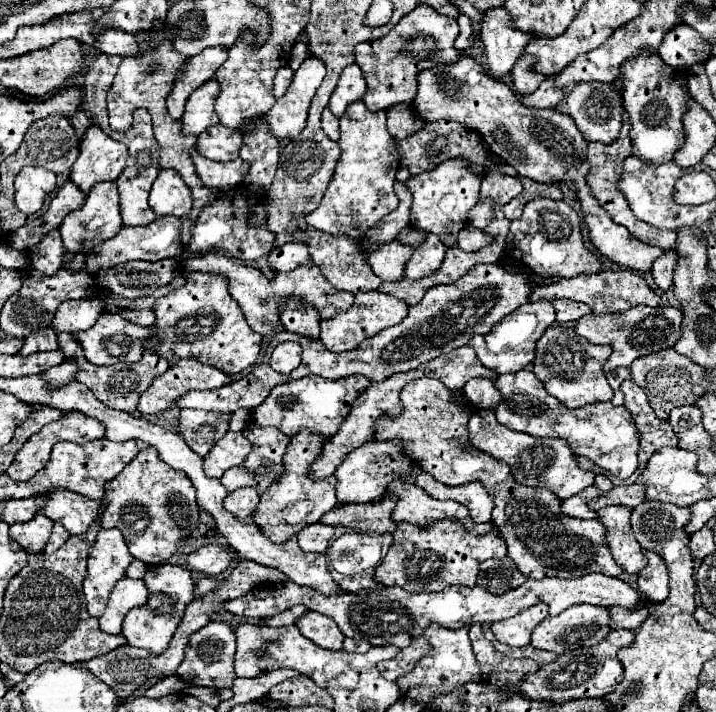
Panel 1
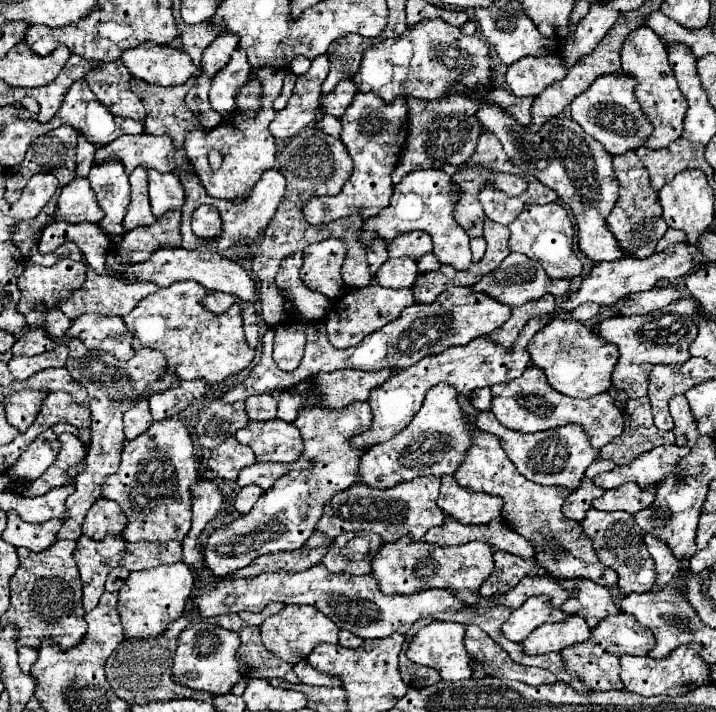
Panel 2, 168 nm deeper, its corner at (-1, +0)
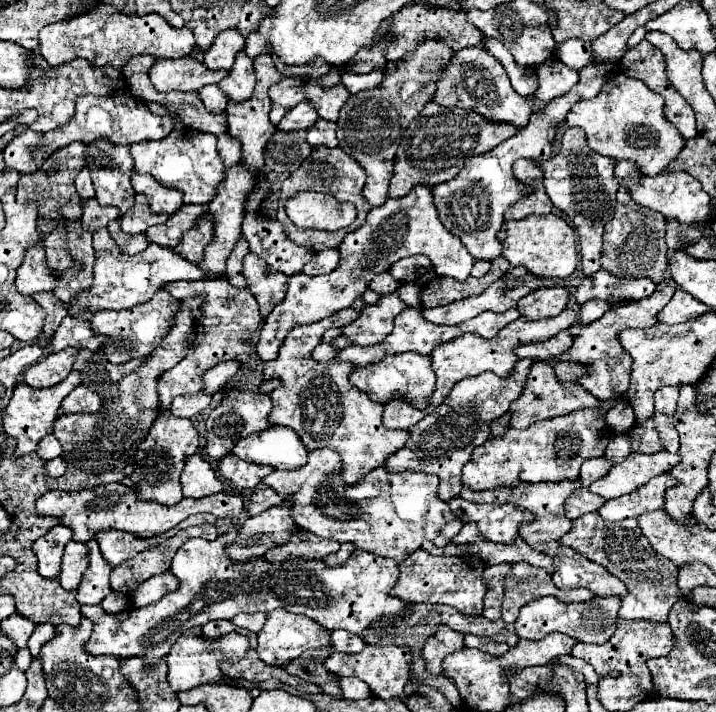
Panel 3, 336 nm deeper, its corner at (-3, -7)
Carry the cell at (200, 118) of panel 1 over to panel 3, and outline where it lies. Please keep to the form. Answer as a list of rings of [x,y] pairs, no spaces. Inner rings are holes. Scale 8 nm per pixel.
[[[239,52],[229,76],[219,82],[219,88],[223,90],[223,94],[227,94],[231,102],[241,104],[247,98],[251,98],[253,86],[255,86],[253,62],[245,56],[245,52]]]

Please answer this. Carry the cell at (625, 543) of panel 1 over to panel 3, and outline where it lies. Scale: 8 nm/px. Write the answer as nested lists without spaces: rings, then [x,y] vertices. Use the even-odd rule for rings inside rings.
[[[597,512],[585,514],[583,518],[573,520],[573,528],[561,538],[565,546],[581,552],[585,558],[605,566],[613,576],[627,584],[629,594],[621,598],[619,618],[633,618],[633,620],[651,620],[651,622],[665,622],[669,608],[681,596],[679,588],[675,586],[677,566],[655,554],[649,540],[641,534],[639,522],[635,518],[625,518],[619,522],[605,522]]]

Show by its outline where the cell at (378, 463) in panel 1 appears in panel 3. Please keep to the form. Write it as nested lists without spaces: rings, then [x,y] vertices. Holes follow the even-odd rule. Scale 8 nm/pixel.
[[[519,360],[513,370],[513,378],[499,378],[491,372],[485,372],[475,378],[465,378],[457,382],[449,396],[427,414],[423,420],[419,420],[409,430],[409,442],[391,454],[383,462],[383,468],[389,474],[397,472],[431,472],[440,478],[438,496],[444,502],[448,502],[453,496],[459,496],[461,486],[461,470],[471,460],[471,454],[477,446],[481,446],[489,436],[489,424],[493,418],[499,418],[509,410],[509,404],[519,396],[519,390],[523,390],[523,376],[531,368],[533,362]]]

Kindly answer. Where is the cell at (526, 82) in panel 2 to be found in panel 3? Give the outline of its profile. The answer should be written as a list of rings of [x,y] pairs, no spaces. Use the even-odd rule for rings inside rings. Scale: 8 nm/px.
[[[547,58],[547,62],[543,62],[543,66],[539,66],[535,74],[539,88],[531,98],[537,98],[541,102],[549,102],[551,98],[569,92],[579,82],[579,74],[563,66],[563,62],[559,62],[557,58]]]

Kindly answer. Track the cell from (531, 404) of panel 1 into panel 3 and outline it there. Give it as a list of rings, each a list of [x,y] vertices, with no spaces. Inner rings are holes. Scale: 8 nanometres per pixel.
[[[533,362],[531,372],[525,378],[525,386],[523,392],[519,394],[517,400],[511,402],[509,414],[511,414],[511,426],[513,428],[529,428],[531,424],[539,422],[539,420],[551,420],[557,416],[565,416],[569,412],[575,410],[583,410],[583,408],[601,408],[603,400],[595,398],[593,394],[587,394],[587,390],[583,390],[583,386],[575,384],[575,386],[561,386],[561,382],[555,378],[551,366],[547,366],[547,362]]]

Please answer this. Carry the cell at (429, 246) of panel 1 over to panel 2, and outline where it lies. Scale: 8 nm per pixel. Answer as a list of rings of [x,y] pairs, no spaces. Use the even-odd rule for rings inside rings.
[[[427,253],[427,255],[423,255],[423,257],[417,261],[417,265],[419,265],[419,271],[421,271],[421,273],[429,273],[429,271],[437,271],[437,267],[439,267],[441,263],[437,261],[437,257],[435,257],[433,253]]]

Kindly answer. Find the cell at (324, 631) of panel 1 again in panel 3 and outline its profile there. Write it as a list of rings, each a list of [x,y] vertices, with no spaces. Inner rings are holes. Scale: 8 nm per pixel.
[[[283,608],[273,610],[267,614],[267,622],[263,630],[259,632],[259,658],[271,666],[287,666],[295,658],[299,658],[307,650],[321,650],[321,648],[331,648],[331,630],[319,626],[315,620],[303,616],[303,614],[293,614]]]

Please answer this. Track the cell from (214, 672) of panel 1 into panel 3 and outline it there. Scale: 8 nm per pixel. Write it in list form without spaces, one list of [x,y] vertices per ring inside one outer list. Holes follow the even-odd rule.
[[[225,634],[223,638],[203,638],[203,636],[181,636],[171,652],[167,654],[167,666],[169,666],[169,686],[173,692],[191,690],[203,684],[223,684],[227,676],[221,672],[221,662],[227,658],[243,658],[249,650],[249,638],[243,634]]]

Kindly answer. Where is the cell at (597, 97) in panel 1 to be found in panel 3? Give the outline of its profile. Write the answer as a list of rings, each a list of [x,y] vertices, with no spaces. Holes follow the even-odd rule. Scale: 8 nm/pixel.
[[[617,74],[603,84],[603,90],[593,100],[581,100],[567,114],[567,124],[581,128],[587,134],[591,150],[615,160],[635,162],[645,176],[659,174],[683,148],[683,138],[675,126],[663,118],[663,98],[649,90],[641,80]]]

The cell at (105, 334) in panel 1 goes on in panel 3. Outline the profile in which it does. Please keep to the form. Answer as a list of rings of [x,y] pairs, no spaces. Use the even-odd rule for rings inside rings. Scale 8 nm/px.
[[[65,316],[61,326],[57,328],[53,340],[47,344],[49,352],[59,352],[67,346],[75,348],[87,348],[87,350],[99,350],[107,342],[107,336],[95,334],[91,328],[91,322],[75,322],[75,318]]]

